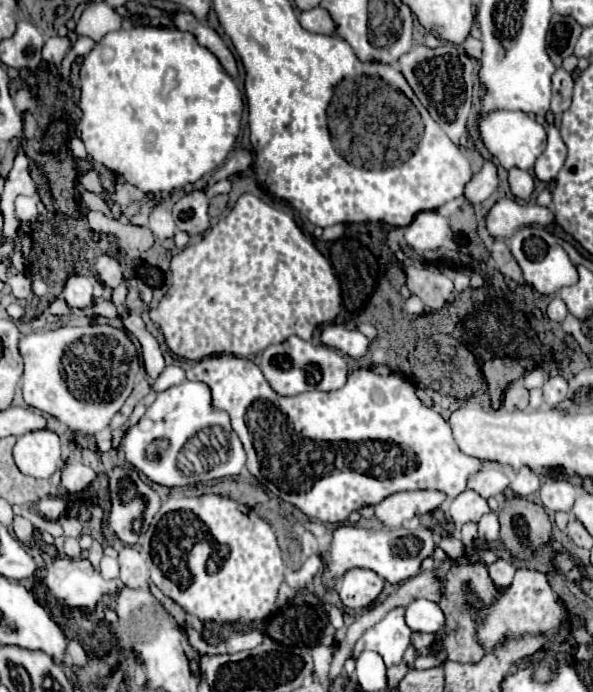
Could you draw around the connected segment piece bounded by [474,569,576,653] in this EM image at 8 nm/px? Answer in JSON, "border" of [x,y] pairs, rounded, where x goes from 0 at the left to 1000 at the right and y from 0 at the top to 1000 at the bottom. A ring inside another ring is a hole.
{"border":[[[874,822],[863,840],[863,848],[843,857],[840,868],[830,877],[813,877],[799,871],[803,886],[813,892],[813,903],[806,906],[809,932],[826,941],[840,929],[850,926],[853,918],[880,918],[880,915],[924,915],[927,918],[927,944],[968,944],[971,929],[961,926],[958,900],[954,900],[954,877],[941,866],[941,860],[927,851],[917,828]]]}

